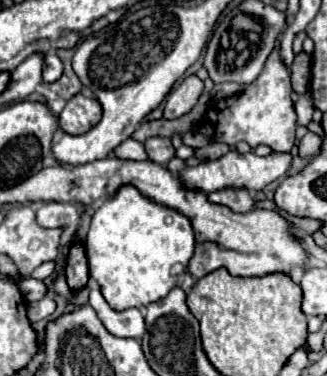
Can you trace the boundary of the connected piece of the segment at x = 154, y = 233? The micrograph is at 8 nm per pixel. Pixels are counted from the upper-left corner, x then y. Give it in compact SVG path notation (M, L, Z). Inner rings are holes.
M123 186L93 214L85 252L91 278L99 284L107 304L121 312L165 298L179 282L179 276L173 276L171 268L175 264L187 268L193 246L193 228L185 216L147 200L133 186Z

